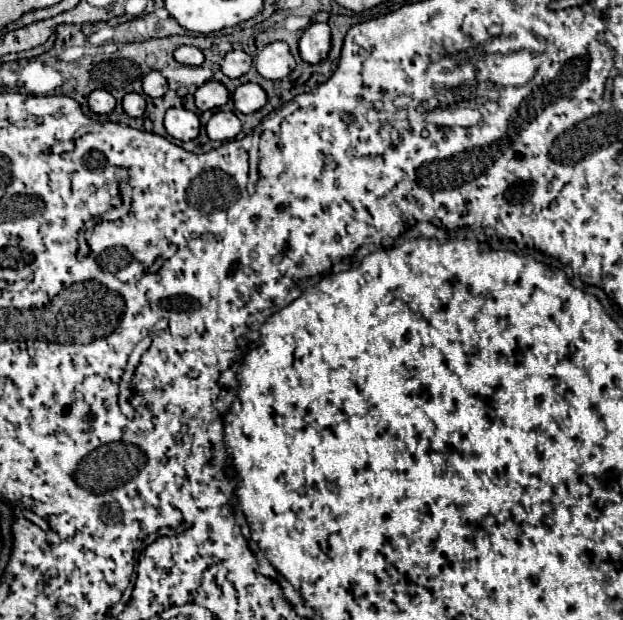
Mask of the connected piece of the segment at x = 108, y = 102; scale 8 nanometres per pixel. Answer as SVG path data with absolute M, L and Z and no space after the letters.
M96 89L96 91L92 91L92 93L90 93L90 99L88 99L88 103L90 103L90 109L92 109L94 113L98 113L98 115L110 113L110 111L114 109L114 105L116 105L114 97L112 97L110 93L102 91L102 89Z

